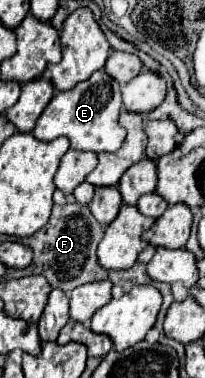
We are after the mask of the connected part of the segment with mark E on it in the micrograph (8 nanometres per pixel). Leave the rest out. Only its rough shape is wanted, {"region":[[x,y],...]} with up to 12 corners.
{"region":[[104,69],[58,91],[32,135],[118,151],[120,85]]}

